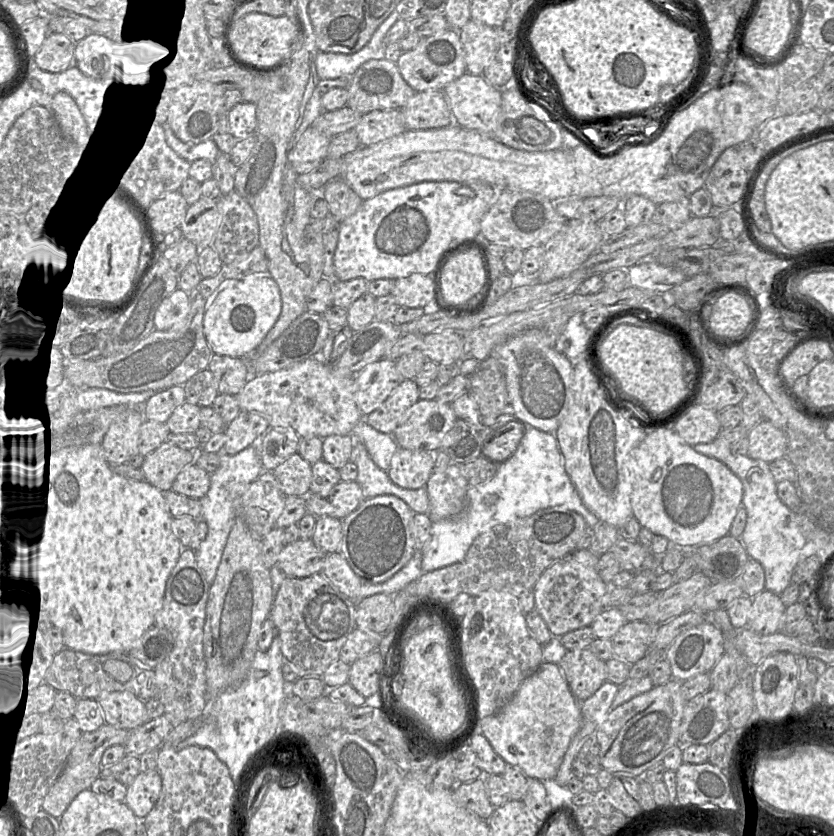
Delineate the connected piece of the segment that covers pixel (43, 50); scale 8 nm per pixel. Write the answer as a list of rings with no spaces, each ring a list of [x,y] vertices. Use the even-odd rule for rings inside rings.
[[[50,32],[34,55],[33,64],[45,72],[63,72],[74,65],[75,45],[64,33]]]

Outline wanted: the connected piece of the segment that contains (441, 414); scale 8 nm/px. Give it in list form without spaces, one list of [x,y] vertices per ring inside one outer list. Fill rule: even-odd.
[[[419,399],[405,413],[392,436],[400,448],[437,452],[456,420],[450,404]]]

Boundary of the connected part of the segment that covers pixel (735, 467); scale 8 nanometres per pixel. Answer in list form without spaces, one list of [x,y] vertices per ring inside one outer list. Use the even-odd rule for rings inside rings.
[[[703,443],[693,446],[693,449],[699,454],[722,462],[741,480],[743,484],[742,506],[746,509],[747,520],[740,539],[749,557],[762,565],[765,571],[765,589],[780,595],[791,583],[793,570],[804,556],[804,546],[807,543],[807,538],[798,525],[798,514],[792,512],[779,498],[777,494],[777,482],[770,471],[770,464],[752,459],[747,455],[741,456],[734,454],[731,452],[730,447],[726,445]]]

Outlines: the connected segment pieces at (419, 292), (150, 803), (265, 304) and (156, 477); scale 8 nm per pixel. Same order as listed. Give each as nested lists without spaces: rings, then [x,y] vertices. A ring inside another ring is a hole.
[[[439,272],[414,273],[394,280],[390,293],[400,307],[429,309],[435,306],[439,287]]]
[[[157,770],[140,772],[128,785],[124,802],[139,820],[155,806],[162,791],[162,778]]]
[[[256,272],[241,279],[224,281],[206,302],[203,330],[216,355],[246,358],[253,355],[282,310],[280,290],[268,272]]]
[[[164,442],[144,457],[144,481],[162,492],[171,490],[177,475],[195,459],[195,452]]]

